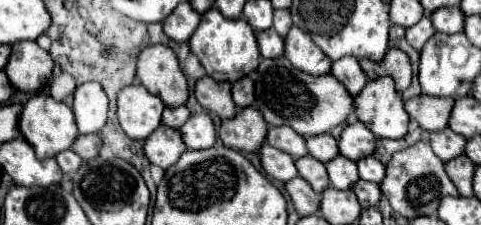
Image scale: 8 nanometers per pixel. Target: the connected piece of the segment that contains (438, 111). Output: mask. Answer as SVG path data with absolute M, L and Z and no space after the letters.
M417 95L405 101L405 111L419 123L425 131L443 131L449 123L449 115L453 109L453 101L449 97L427 97Z

